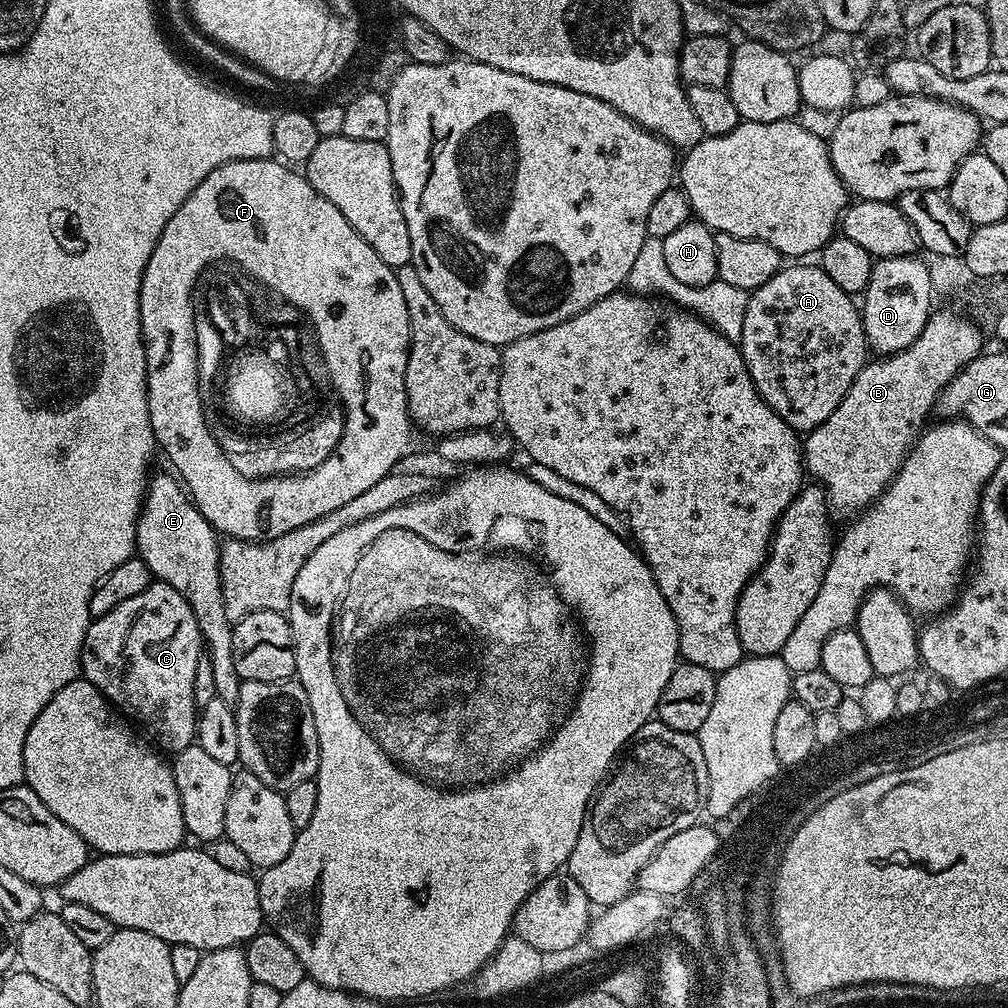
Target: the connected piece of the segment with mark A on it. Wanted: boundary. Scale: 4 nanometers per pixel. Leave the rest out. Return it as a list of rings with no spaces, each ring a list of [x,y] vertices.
[[[792,262],[789,268],[781,267],[770,282],[762,282],[762,286],[751,292],[738,341],[758,394],[800,434],[811,432],[838,410],[838,402],[846,398],[846,390],[850,390],[870,356],[864,317],[857,301],[855,304],[852,301],[855,299],[843,292],[823,268],[808,263],[812,262]]]

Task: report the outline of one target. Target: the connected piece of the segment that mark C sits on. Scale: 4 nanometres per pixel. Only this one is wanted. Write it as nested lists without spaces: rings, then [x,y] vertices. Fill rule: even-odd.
[[[154,582],[142,594],[114,606],[110,614],[93,619],[80,651],[80,670],[83,679],[89,680],[125,717],[133,716],[128,718],[137,725],[145,724],[147,735],[165,753],[175,754],[196,739],[194,678],[204,651],[204,639],[190,602],[174,586]]]

